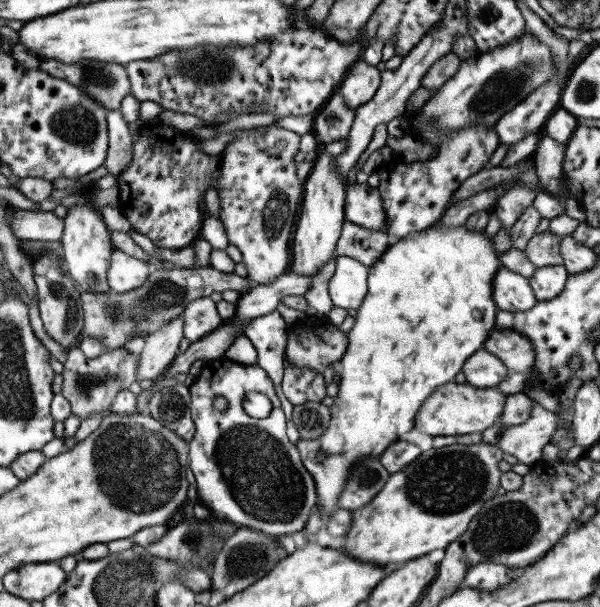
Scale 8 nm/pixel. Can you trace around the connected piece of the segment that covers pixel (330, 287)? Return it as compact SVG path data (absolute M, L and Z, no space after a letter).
M336 256L334 272L327 282L327 293L334 307L357 310L367 293L369 267L347 256Z

